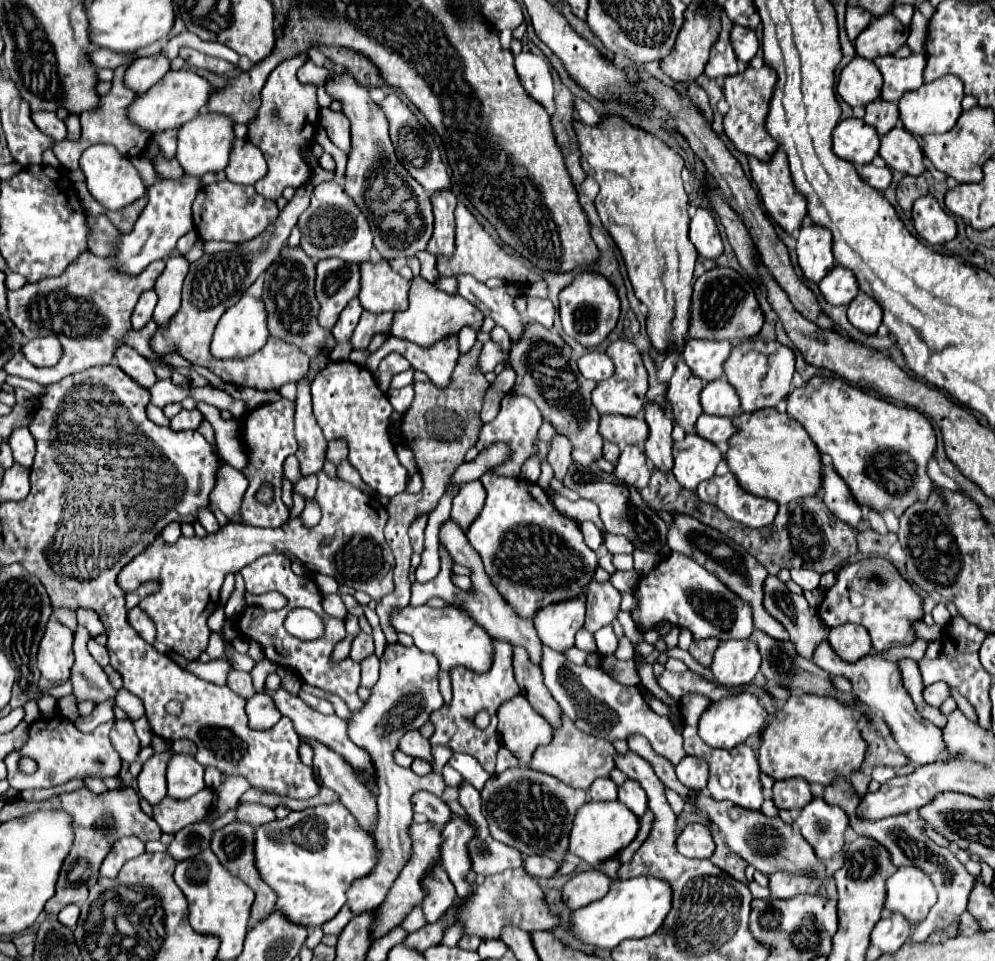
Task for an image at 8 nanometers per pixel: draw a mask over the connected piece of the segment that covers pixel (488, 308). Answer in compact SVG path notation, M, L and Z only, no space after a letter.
M458 274L458 294L464 296L468 302L472 302L484 316L492 316L492 320L502 326L512 340L516 340L522 334L524 320L516 312L512 298L506 294L504 288L490 290L470 274Z

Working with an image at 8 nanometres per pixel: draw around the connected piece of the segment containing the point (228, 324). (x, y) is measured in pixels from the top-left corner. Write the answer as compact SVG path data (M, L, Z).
M242 296L242 300L238 304L234 304L232 308L228 308L224 312L224 316L220 318L214 338L212 338L212 346L210 352L214 358L218 360L230 360L230 358L248 358L254 352L258 352L266 340L268 340L268 328L266 328L266 310L264 310L264 302L256 296Z

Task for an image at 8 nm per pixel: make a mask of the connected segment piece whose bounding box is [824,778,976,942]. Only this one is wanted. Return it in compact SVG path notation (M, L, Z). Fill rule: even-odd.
M838 778L830 788L826 788L824 798L830 804L838 804L842 810L846 810L846 814L850 816L850 826L856 834L860 836L870 836L874 840L878 840L882 846L886 846L890 850L890 858L896 866L916 866L922 872L926 872L932 880L932 884L936 886L938 892L938 902L932 906L930 914L926 916L926 920L922 924L918 924L914 928L912 934L912 942L924 942L930 934L934 932L942 932L948 930L952 924L956 924L960 920L960 916L966 912L968 906L968 898L970 892L974 888L974 876L968 874L968 870L964 868L964 864L948 850L948 848L940 848L936 846L926 834L924 834L924 824L918 818L916 822L912 822L906 814L902 816L892 816L892 818L884 818L884 820L876 820L876 822L868 822L868 820L860 820L856 818L856 806L860 802L860 798L856 794L852 794L850 798L846 796L846 790L850 790L850 780L846 778Z

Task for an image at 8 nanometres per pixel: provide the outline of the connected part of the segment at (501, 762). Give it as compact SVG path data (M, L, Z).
M500 748L498 750L498 762L496 762L496 772L504 772L508 768L514 768L514 766L520 766L518 758L508 750L508 748Z

